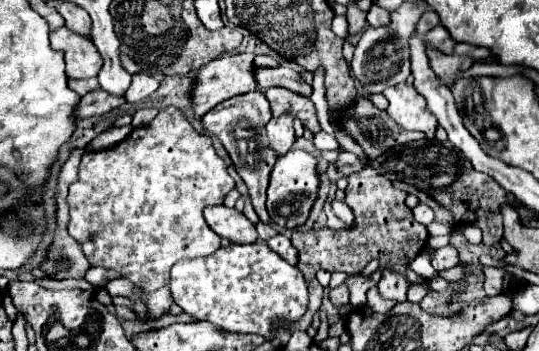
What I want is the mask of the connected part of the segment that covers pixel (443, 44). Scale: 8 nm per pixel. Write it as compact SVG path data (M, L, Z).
M438 25L438 27L434 27L430 33L424 35L424 45L430 45L430 47L442 51L442 53L452 53L456 41L450 41L448 31L446 31L442 25Z

